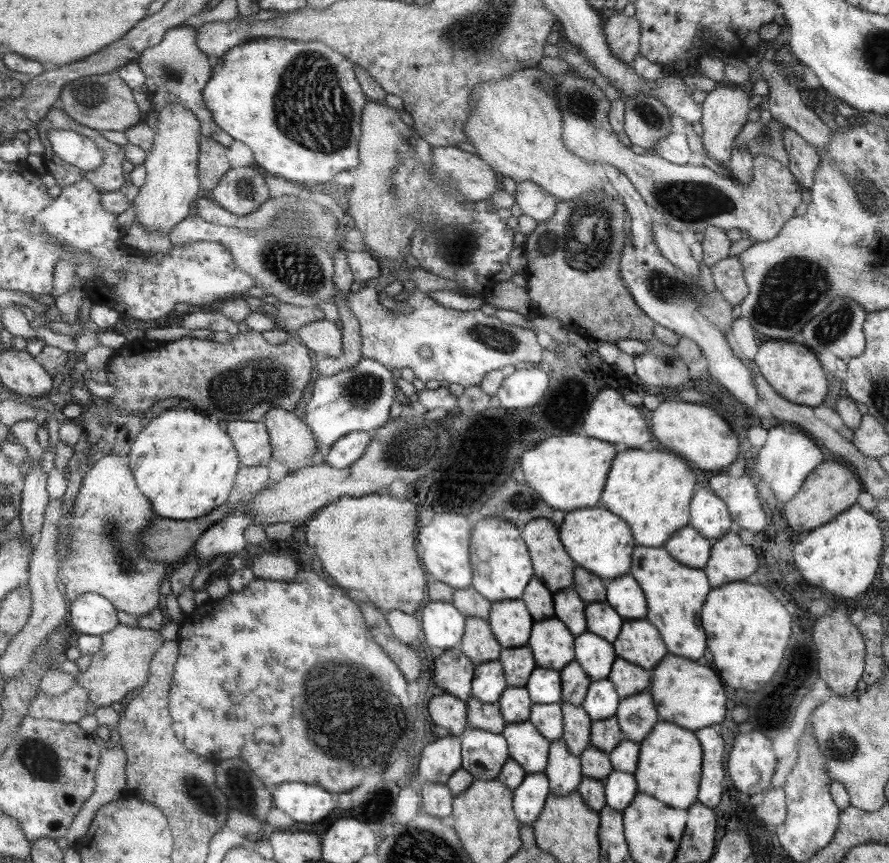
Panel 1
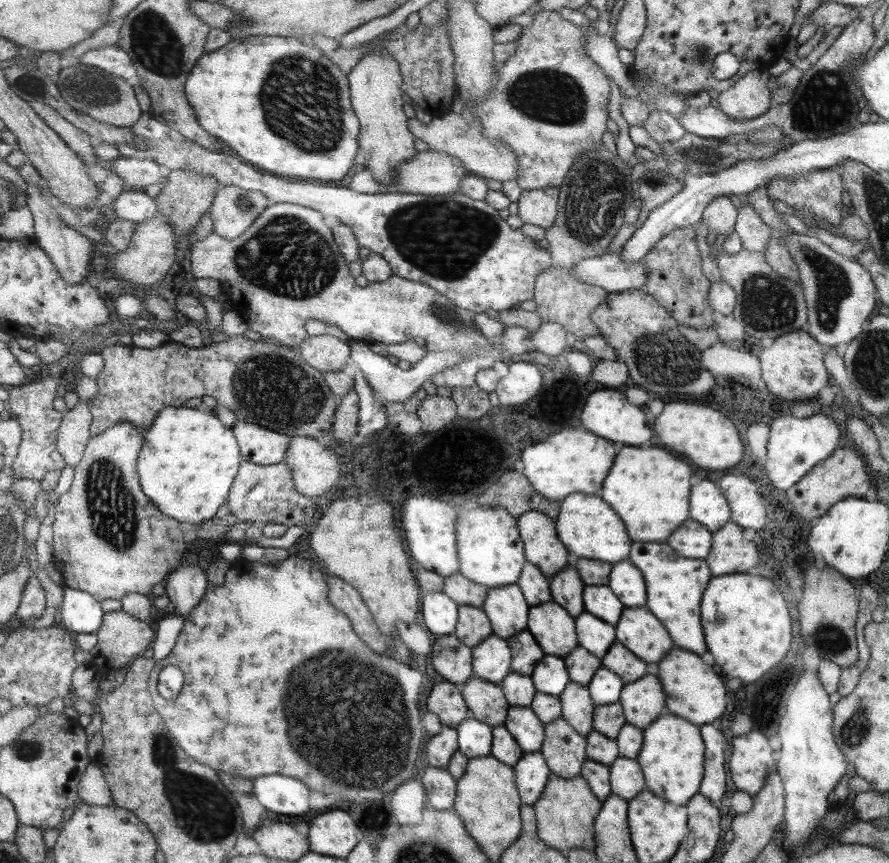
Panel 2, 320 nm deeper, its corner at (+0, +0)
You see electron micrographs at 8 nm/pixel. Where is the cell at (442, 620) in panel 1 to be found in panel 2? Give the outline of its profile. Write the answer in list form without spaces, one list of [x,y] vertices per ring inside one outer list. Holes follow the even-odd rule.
[[[444,590],[425,593],[422,597],[422,616],[428,630],[435,636],[450,636],[460,618],[460,604]]]

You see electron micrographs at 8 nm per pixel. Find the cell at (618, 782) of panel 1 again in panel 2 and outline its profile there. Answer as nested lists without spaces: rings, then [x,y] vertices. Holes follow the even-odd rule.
[[[617,758],[608,765],[611,794],[631,800],[645,788],[644,775],[637,760]]]

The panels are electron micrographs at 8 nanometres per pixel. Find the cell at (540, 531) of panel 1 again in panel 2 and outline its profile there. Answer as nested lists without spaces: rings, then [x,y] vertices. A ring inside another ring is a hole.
[[[527,512],[518,519],[518,525],[520,526],[520,534],[525,542],[526,546],[526,557],[528,562],[535,564],[541,573],[550,578],[555,576],[557,572],[561,572],[565,569],[567,564],[567,552],[563,548],[559,538],[555,536],[555,530],[553,530],[553,522],[541,514],[541,512]]]

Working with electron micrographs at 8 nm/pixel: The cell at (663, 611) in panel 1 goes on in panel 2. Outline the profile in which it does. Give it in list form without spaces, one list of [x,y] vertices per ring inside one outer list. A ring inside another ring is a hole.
[[[643,541],[633,544],[629,560],[633,560],[633,564],[637,564],[641,572],[645,572],[645,584],[649,584],[647,608],[661,616],[661,624],[665,624],[665,628],[669,628],[669,636],[673,636],[673,644],[701,656],[707,648],[699,622],[699,602],[707,582],[713,578],[707,560],[689,560],[665,542],[645,544]]]

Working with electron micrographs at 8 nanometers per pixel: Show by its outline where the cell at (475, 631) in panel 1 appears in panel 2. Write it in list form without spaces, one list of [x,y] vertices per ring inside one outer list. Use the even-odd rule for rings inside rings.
[[[464,604],[460,605],[460,618],[455,633],[458,640],[473,649],[491,638],[494,628],[483,608]]]

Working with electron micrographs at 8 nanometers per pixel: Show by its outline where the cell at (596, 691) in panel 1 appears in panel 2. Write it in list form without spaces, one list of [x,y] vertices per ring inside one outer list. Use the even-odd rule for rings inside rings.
[[[599,667],[592,676],[591,682],[586,684],[592,700],[597,706],[617,703],[624,681],[610,669]]]

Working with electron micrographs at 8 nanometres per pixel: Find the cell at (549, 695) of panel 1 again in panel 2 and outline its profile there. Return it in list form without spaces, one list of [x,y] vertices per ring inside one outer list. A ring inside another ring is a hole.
[[[544,655],[532,674],[537,690],[549,696],[560,696],[570,682],[562,657]]]

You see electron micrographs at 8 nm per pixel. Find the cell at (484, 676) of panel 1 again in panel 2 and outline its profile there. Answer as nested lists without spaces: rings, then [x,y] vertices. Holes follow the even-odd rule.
[[[497,634],[473,648],[473,654],[475,676],[493,684],[502,684],[513,671],[513,655],[509,642]]]

